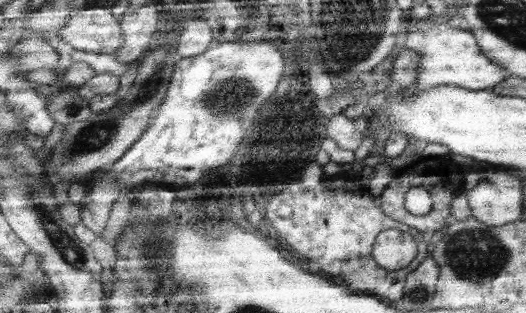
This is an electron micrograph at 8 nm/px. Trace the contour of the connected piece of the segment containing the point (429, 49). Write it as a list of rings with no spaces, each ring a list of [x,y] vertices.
[[[411,20],[407,34],[403,36],[401,48],[413,50],[419,56],[417,62],[417,78],[415,78],[415,92],[429,92],[431,88],[439,86],[455,86],[459,90],[493,90],[501,82],[505,82],[503,68],[493,64],[487,56],[481,54],[477,40],[471,32],[461,30],[459,26],[449,24],[431,24],[431,20]]]

